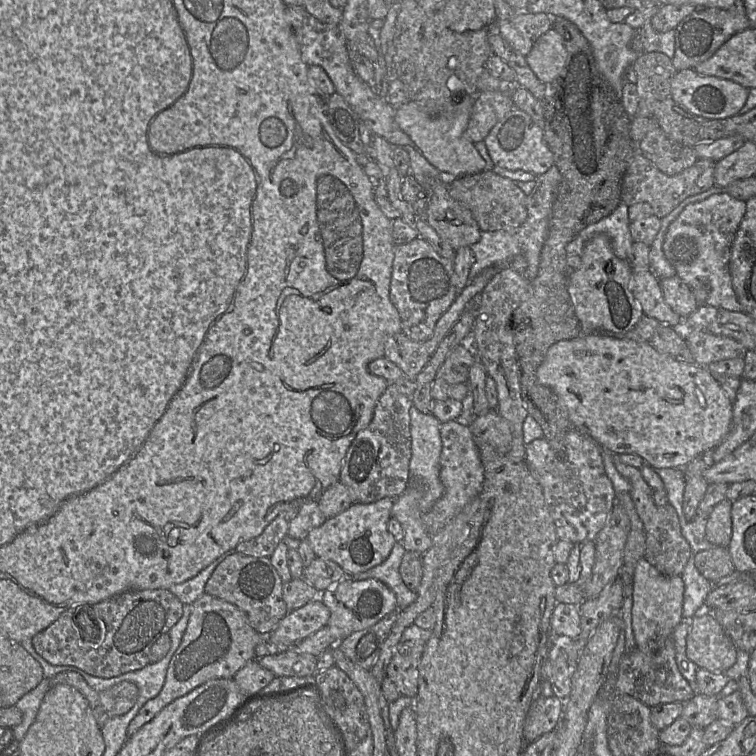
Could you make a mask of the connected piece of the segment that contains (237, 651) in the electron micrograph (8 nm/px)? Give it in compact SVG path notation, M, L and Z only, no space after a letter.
M203 593L192 604L192 613L186 630L170 661L161 691L148 700L131 720L127 728L128 738L152 720L164 707L194 688L212 679L233 679L247 662L256 659L255 650L262 638L250 625L243 611L229 602Z

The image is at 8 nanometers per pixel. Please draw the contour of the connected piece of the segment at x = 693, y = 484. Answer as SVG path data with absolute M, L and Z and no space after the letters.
M714 449L704 451L684 468L683 511L686 519L689 521L695 517L697 508L708 487L708 483L704 478L704 472L715 464L713 452Z

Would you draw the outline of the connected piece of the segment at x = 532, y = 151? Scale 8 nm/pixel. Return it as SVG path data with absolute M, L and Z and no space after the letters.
M517 107L510 110L491 129L483 142L494 165L508 170L523 170L539 176L554 165L553 154L545 141L543 128Z

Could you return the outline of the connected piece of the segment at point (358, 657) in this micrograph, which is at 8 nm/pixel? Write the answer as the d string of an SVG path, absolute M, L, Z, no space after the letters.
M399 609L386 614L374 625L353 632L339 641L340 650L352 662L371 671L381 647L397 619L398 611Z

